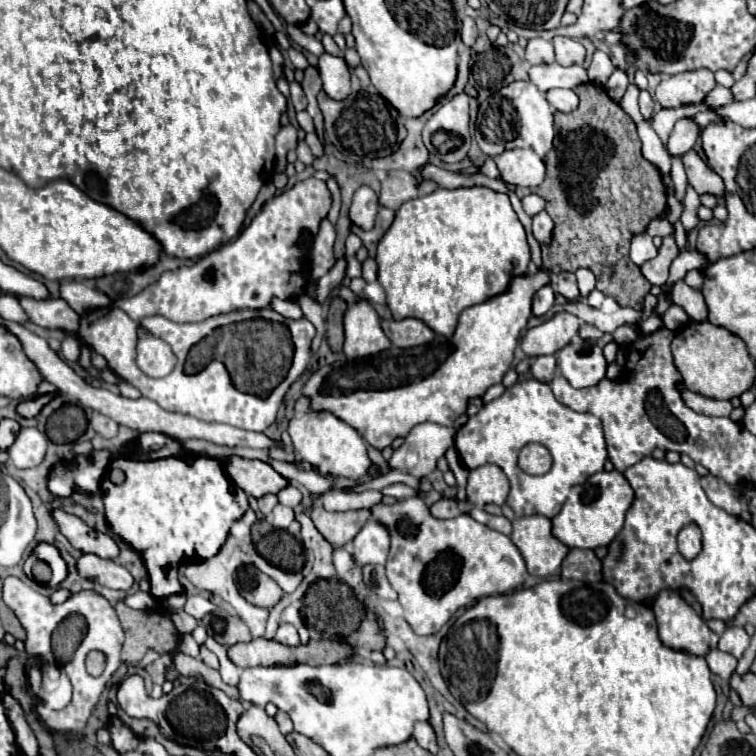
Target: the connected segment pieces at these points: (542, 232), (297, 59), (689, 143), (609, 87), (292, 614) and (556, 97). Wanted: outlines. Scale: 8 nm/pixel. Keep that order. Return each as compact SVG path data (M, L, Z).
M540 212L532 218L532 234L534 238L540 242L540 244L546 244L550 242L550 236L552 236L552 220L546 212Z
M291 46L288 49L288 55L294 68L305 70L309 66L307 59L304 58L304 54L295 47Z
M694 118L678 120L676 126L674 126L674 132L668 140L668 152L672 156L682 156L684 152L688 152L696 144L696 140L700 136L700 130L702 128L694 122Z
M616 68L614 74L610 76L610 80L606 82L606 92L608 92L608 96L610 96L614 102L620 102L620 98L622 98L624 92L626 92L626 86L628 86L628 74L626 74L626 70Z
M294 606L286 607L281 615L282 623L290 623L296 628L299 628L303 625L303 616L300 613L300 610Z
M552 88L546 92L546 98L560 112L572 112L578 108L578 96L568 88Z

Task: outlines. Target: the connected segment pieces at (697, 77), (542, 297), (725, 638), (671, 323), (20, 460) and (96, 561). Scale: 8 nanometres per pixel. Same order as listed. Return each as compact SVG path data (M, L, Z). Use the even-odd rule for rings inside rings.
M700 68L664 78L656 88L656 100L662 108L674 108L688 102L702 102L704 96L716 86L714 72Z
M550 286L538 290L534 294L534 304L532 304L532 314L534 316L544 316L554 304L554 290Z
M740 626L726 628L726 632L720 636L720 642L718 642L718 648L720 648L720 650L730 652L730 654L734 654L736 658L740 658L748 646L750 646L750 636L748 636L746 630L740 628Z
M672 304L672 306L664 312L662 322L664 322L664 326L666 326L666 328L670 328L670 330L678 332L678 330L682 330L682 328L690 322L690 316L688 316L680 306Z
M22 428L8 454L18 468L32 468L44 460L46 446L48 438L38 428Z
M84 554L78 560L78 572L94 582L100 582L106 588L116 588L116 590L130 590L134 584L134 578L130 572L116 564L114 560L102 560L94 554Z

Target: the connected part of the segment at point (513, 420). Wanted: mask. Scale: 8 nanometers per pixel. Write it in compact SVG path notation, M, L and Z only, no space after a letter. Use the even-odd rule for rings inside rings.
M534 378L516 382L506 388L500 398L484 404L478 414L470 416L456 434L456 450L464 466L472 468L490 462L504 470L510 480L506 504L516 516L542 514L546 518L554 518L560 512L572 486L582 484L588 476L604 470L604 462L608 460L600 420L592 414L574 412L560 404L552 394L550 384ZM530 442L544 444L554 458L550 472L544 476L526 474L518 466L518 452Z

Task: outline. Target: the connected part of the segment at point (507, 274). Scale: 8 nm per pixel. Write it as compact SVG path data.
M472 186L472 188L454 188L454 190L448 190L448 188L436 188L432 194L426 194L426 196L418 196L414 200L408 200L400 206L400 210L396 210L396 218L392 222L392 226L388 228L388 232L382 236L382 240L377 245L377 253L375 257L378 266L378 282L384 286L386 290L386 304L392 312L392 316L396 320L402 320L402 318L418 318L422 322L426 322L434 332L450 338L456 330L456 322L458 322L458 314L468 308L468 306L474 306L474 304L480 304L496 294L502 294L506 288L508 288L508 282L512 276L516 274L524 274L528 270L528 264L530 264L530 246L528 246L528 240L526 240L526 230L524 226L520 224L516 212L512 210L512 204L510 204L510 198L508 194L502 194L502 192L494 192L492 188L486 188L486 186Z

